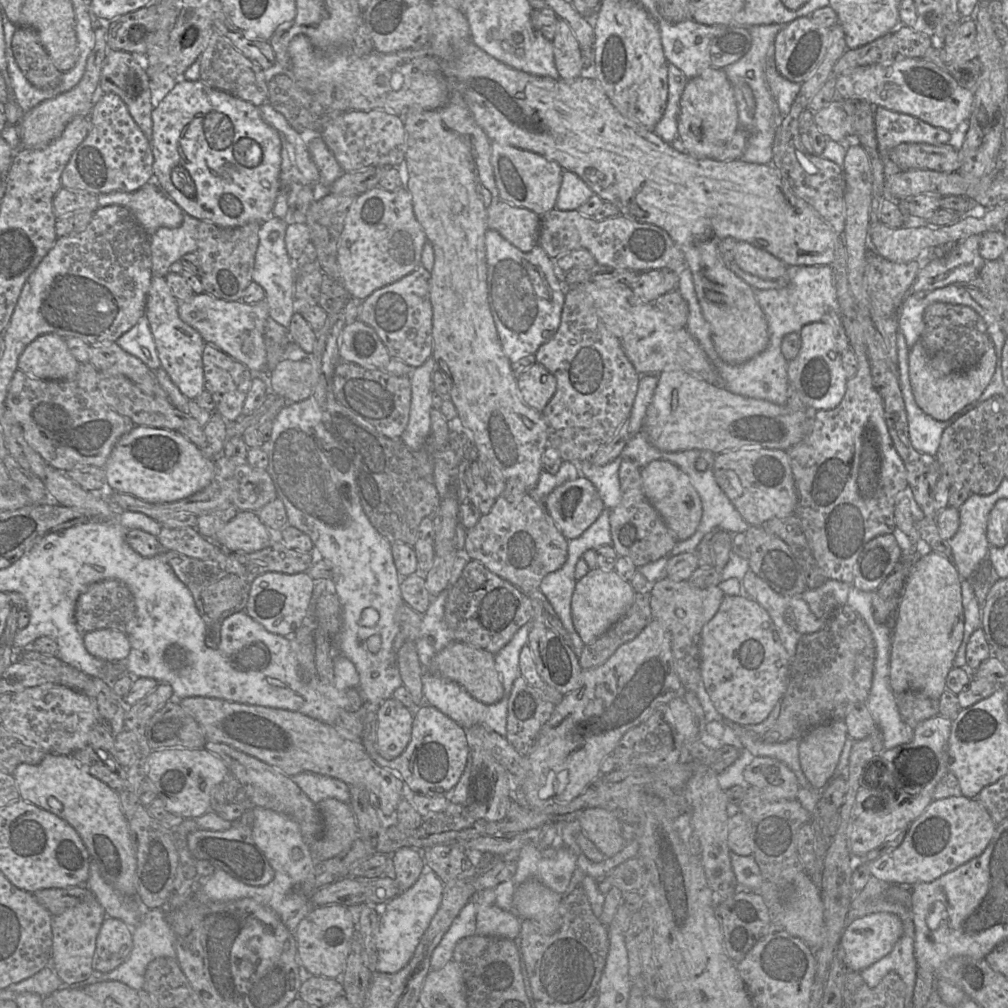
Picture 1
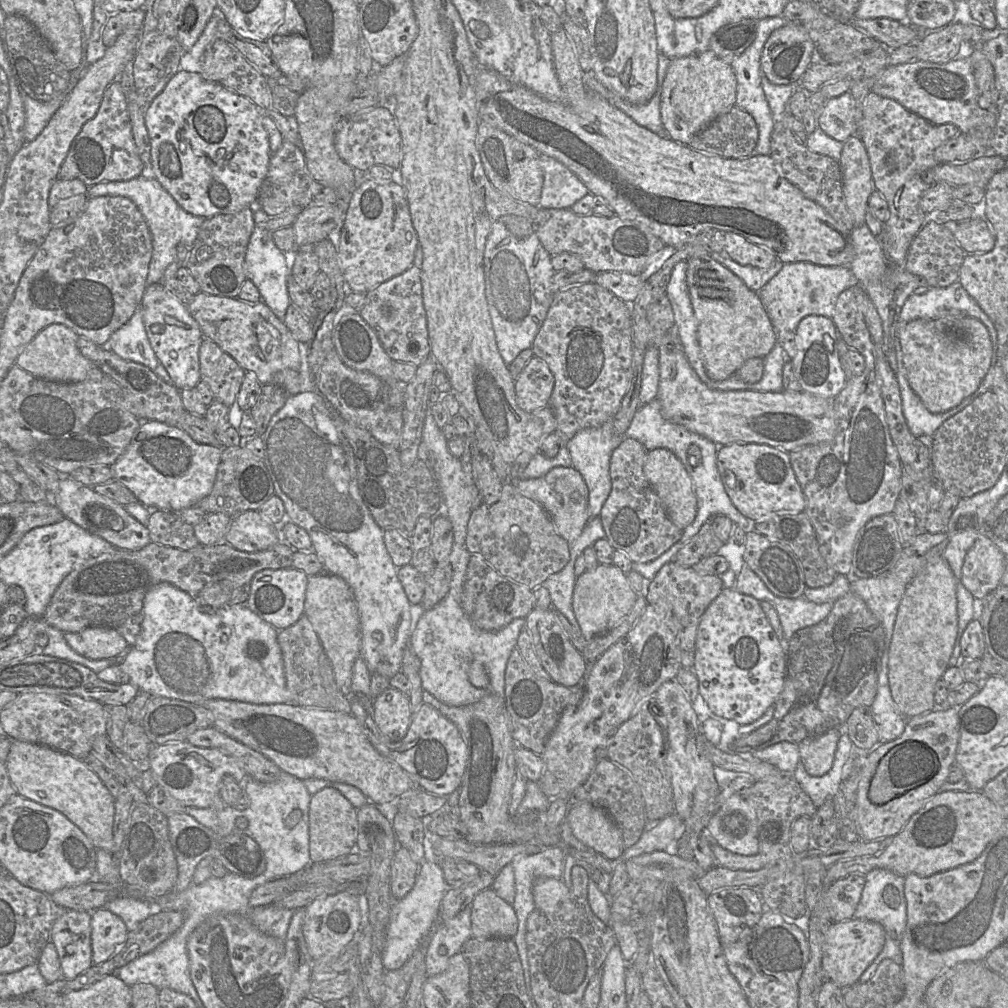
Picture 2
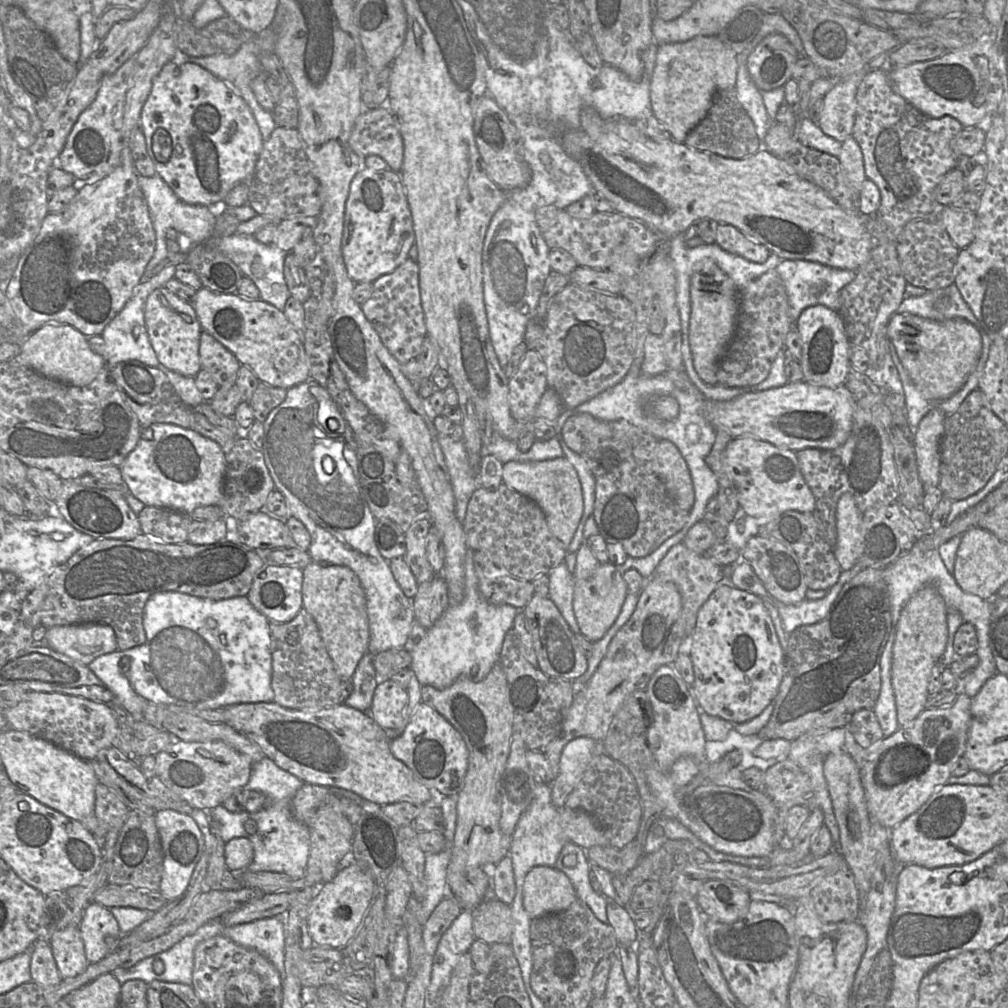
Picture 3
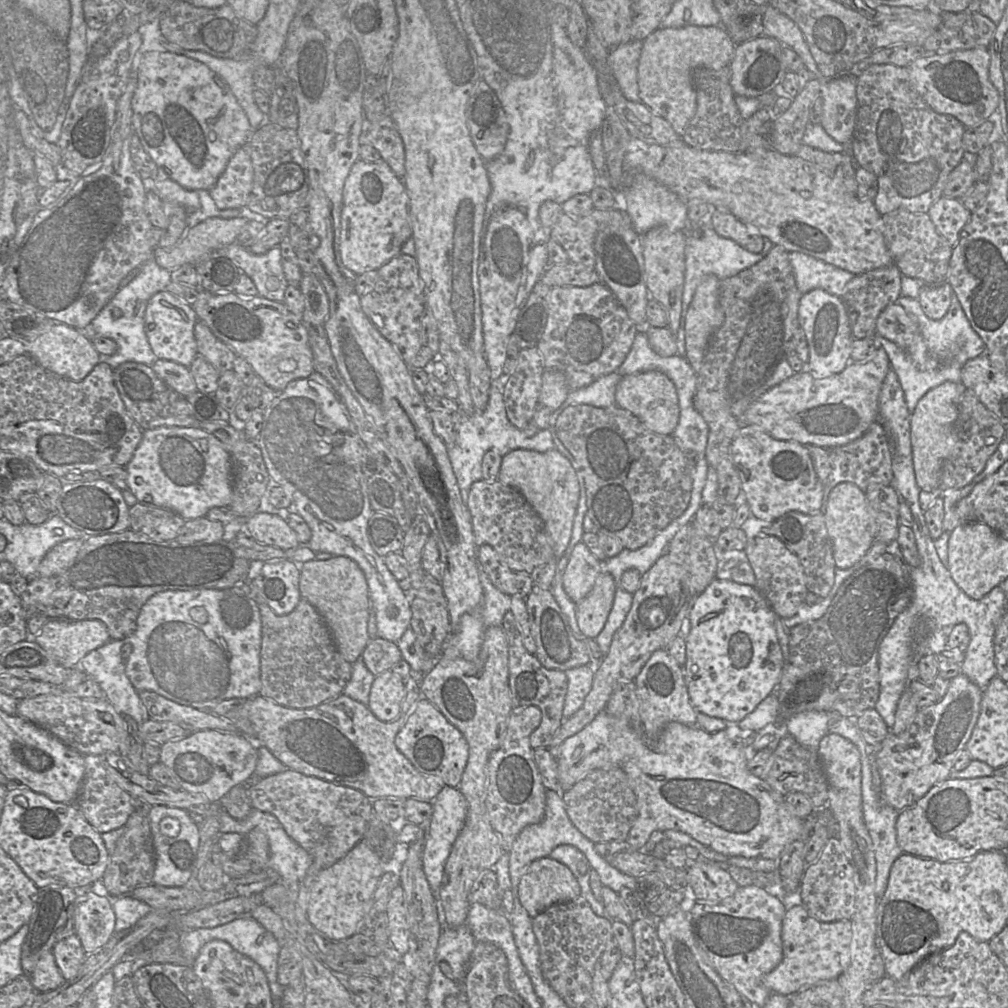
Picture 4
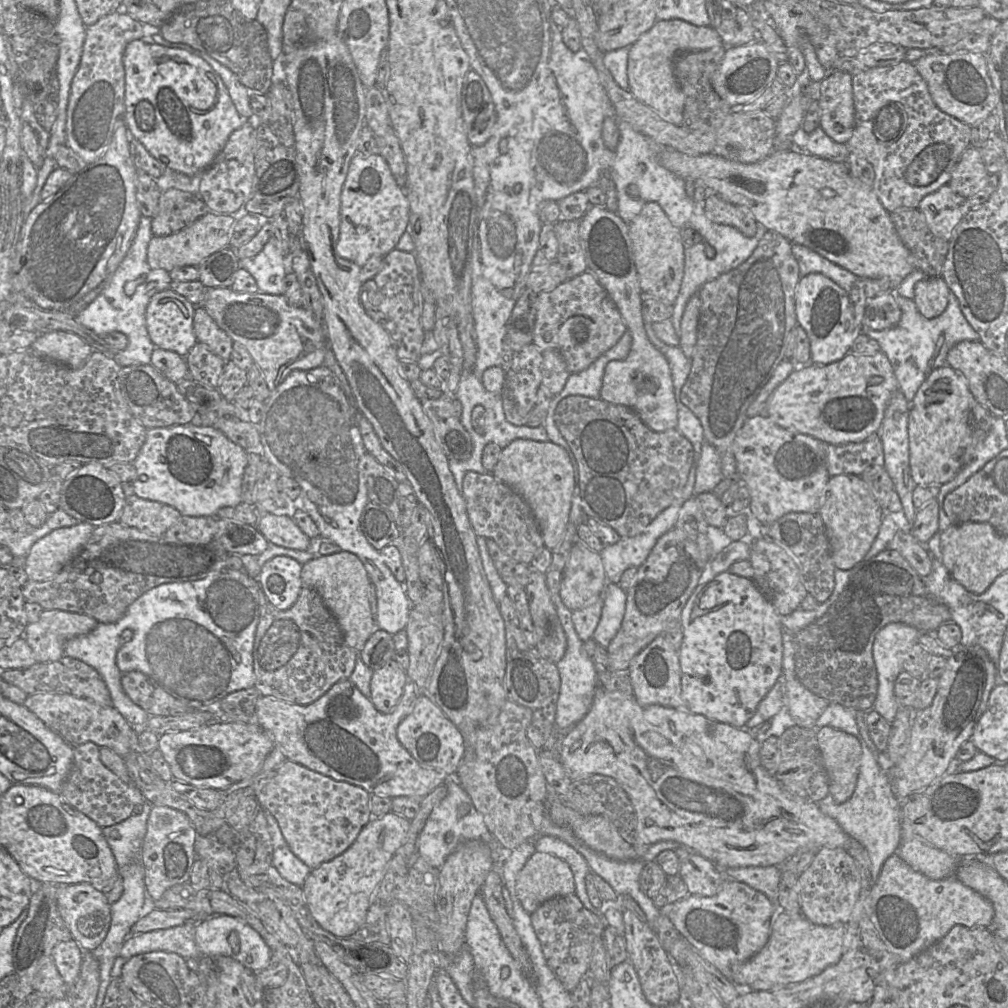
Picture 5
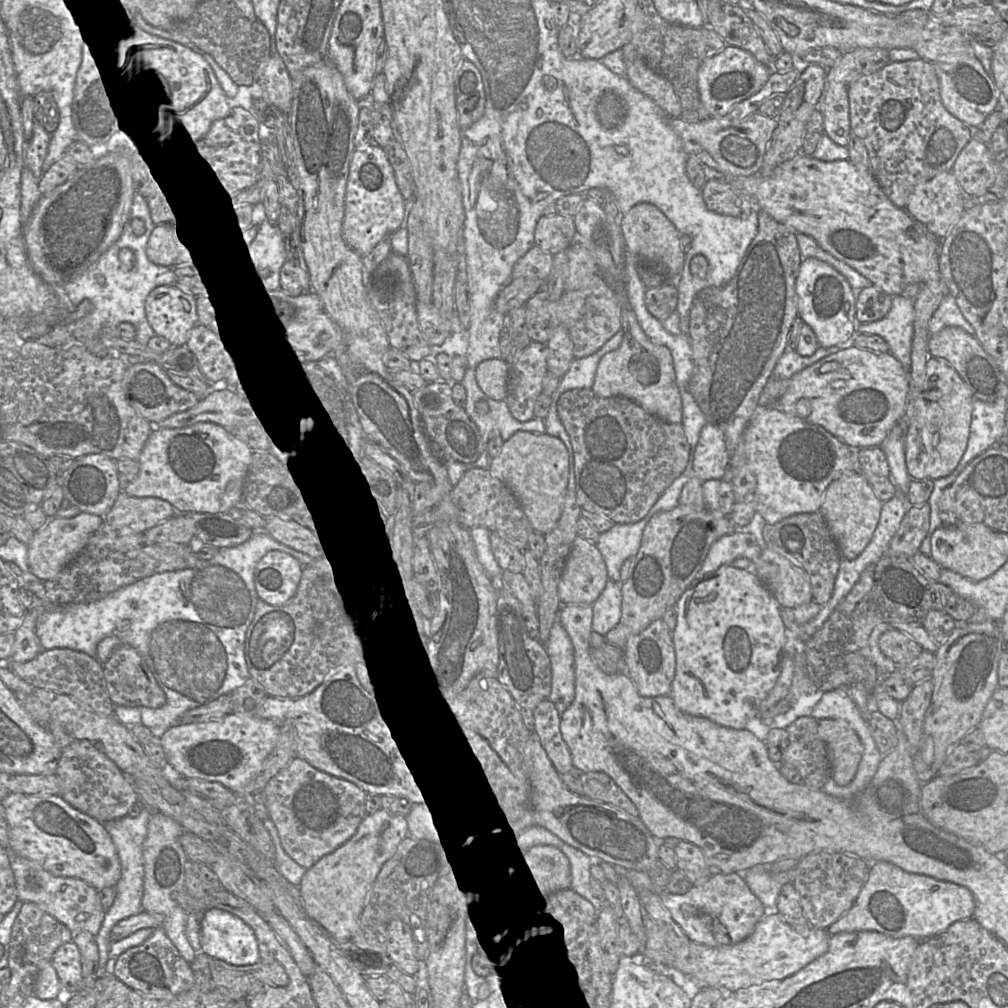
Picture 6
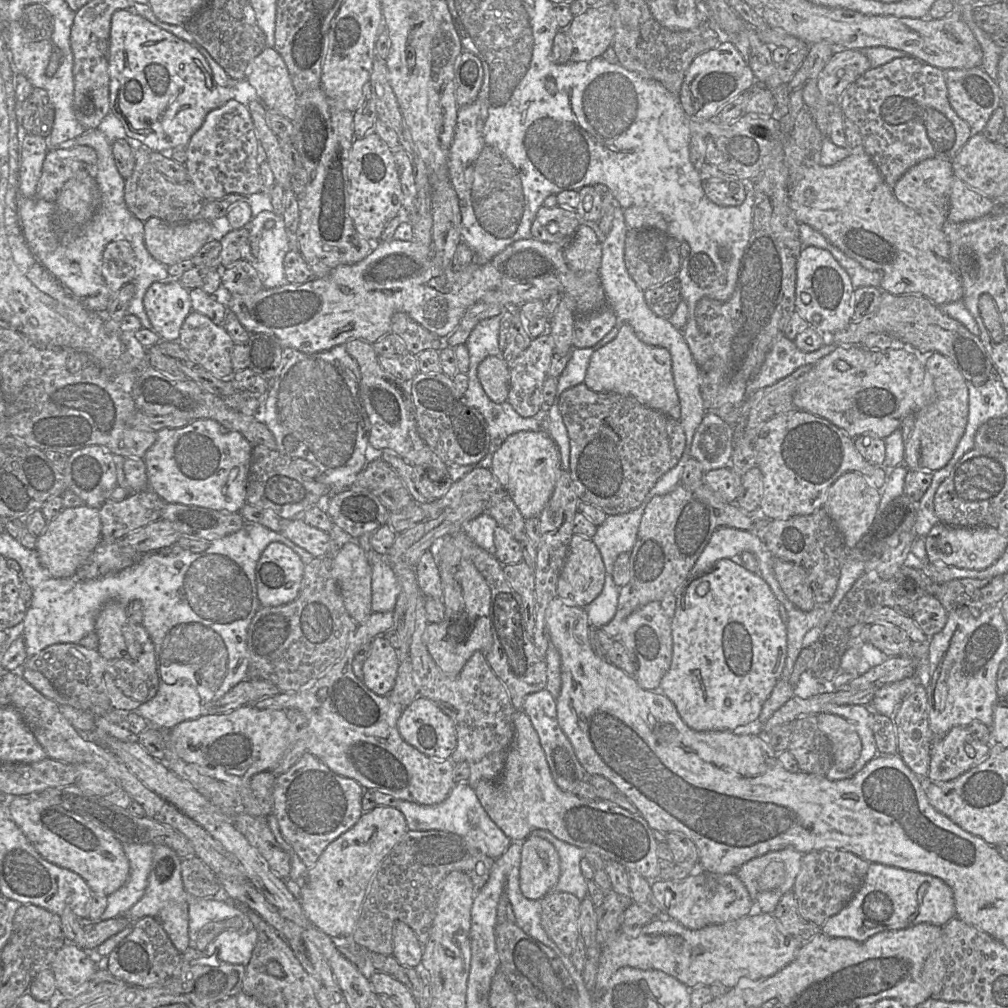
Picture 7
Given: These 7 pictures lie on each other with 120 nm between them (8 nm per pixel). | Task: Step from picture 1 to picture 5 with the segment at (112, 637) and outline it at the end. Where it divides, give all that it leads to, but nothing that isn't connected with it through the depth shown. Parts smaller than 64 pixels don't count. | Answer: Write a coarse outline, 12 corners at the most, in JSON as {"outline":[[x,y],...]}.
{"outline":[[43,610],[23,638],[37,662],[61,659],[65,643],[92,631],[87,615]]}

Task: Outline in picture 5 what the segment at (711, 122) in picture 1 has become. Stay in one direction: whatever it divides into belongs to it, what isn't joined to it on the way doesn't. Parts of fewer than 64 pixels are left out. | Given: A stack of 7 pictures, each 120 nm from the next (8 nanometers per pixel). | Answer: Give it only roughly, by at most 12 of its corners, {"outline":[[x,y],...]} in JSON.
{"outline":[[657,20],[631,46],[628,90],[682,125],[678,53],[724,43],[711,26]]}

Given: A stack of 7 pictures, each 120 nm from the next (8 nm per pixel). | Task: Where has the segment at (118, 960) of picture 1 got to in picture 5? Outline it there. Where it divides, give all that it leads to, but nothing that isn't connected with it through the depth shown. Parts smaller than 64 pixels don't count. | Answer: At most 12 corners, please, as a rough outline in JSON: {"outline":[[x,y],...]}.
{"outline":[[91,884],[56,886],[58,909],[84,952],[101,945],[111,905]]}

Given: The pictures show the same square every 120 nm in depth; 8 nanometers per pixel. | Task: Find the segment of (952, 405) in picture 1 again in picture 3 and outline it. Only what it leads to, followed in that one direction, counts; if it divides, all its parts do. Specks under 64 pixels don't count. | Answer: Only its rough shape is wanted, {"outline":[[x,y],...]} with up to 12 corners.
{"outline":[[895,313],[886,335],[930,402],[975,369],[980,332],[960,317]]}

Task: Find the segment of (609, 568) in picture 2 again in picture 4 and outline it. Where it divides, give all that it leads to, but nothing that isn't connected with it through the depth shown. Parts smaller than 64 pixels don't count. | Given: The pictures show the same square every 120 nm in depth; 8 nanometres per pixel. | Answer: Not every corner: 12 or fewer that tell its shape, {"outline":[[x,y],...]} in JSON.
{"outline":[[603,570],[576,603],[577,623],[595,639],[605,626],[617,587]]}

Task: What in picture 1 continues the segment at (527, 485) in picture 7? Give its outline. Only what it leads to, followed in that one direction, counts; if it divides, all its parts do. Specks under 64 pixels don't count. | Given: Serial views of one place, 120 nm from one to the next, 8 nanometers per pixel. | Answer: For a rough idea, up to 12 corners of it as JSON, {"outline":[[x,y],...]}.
{"outline":[[582,474],[556,487],[544,506],[567,540],[604,510]]}

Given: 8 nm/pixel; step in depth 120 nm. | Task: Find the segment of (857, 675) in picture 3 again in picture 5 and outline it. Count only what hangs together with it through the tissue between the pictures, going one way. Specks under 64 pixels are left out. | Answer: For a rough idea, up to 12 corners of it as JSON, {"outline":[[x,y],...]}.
{"outline":[[896,550],[862,563],[796,634],[797,678],[869,712],[876,634],[936,631],[949,608]]}

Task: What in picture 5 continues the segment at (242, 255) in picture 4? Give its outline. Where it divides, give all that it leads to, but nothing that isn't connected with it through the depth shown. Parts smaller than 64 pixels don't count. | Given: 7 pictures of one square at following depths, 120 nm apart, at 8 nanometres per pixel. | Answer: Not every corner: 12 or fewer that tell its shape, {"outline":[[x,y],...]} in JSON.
{"outline":[[272,236],[254,257],[238,259],[258,292],[284,295],[291,252]]}

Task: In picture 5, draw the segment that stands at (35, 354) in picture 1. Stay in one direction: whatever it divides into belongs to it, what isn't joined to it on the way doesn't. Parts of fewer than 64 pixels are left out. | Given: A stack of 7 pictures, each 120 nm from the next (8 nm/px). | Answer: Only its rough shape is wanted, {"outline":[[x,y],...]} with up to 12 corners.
{"outline":[[58,330],[38,336],[37,354],[81,368],[94,351],[78,335]]}

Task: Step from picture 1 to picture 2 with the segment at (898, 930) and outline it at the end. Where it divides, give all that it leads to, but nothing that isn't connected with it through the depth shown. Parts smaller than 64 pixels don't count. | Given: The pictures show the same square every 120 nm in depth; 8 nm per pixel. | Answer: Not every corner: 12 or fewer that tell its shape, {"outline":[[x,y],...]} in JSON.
{"outline":[[875,921],[833,923],[825,934],[825,979],[858,982],[883,949]]}

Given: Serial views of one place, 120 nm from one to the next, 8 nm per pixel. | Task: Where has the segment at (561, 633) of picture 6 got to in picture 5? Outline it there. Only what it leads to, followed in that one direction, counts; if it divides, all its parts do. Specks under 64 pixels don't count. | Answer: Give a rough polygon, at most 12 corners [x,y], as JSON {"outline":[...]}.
{"outline":[[551,596],[567,638],[556,663],[555,725],[567,731],[591,707],[598,674],[572,612]]}

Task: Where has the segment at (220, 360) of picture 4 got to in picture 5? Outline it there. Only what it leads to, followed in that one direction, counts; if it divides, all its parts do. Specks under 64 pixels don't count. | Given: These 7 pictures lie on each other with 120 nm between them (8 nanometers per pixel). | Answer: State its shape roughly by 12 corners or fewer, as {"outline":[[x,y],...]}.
{"outline":[[202,305],[193,326],[198,342],[224,361],[231,360],[232,339]]}

